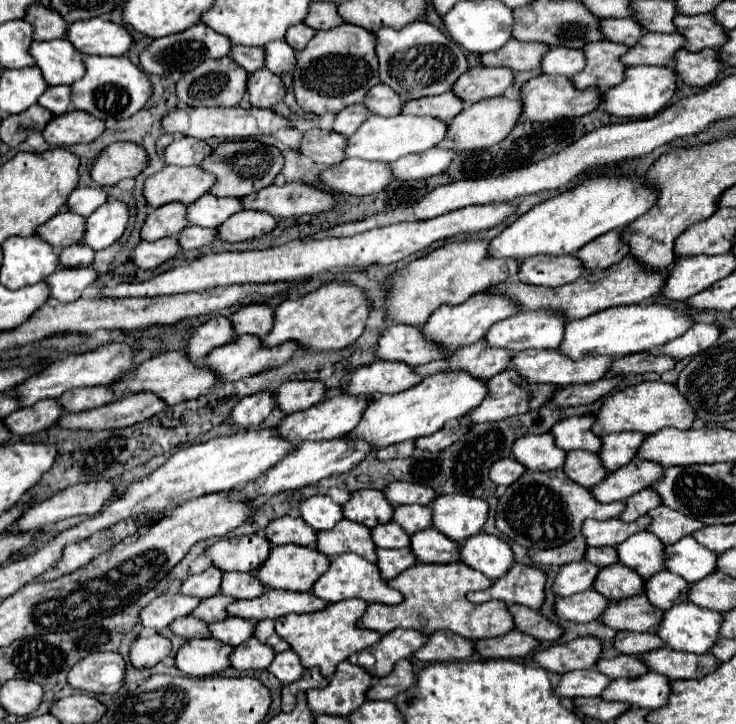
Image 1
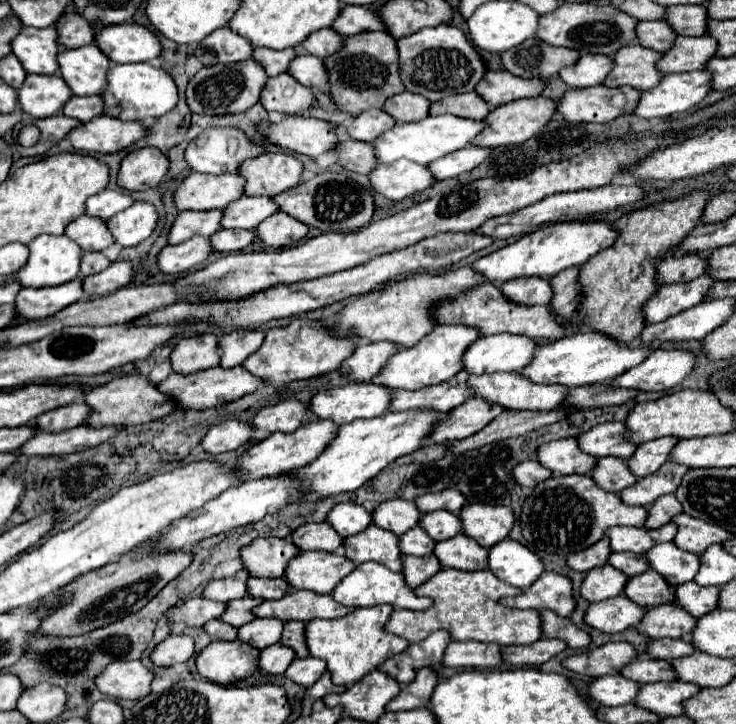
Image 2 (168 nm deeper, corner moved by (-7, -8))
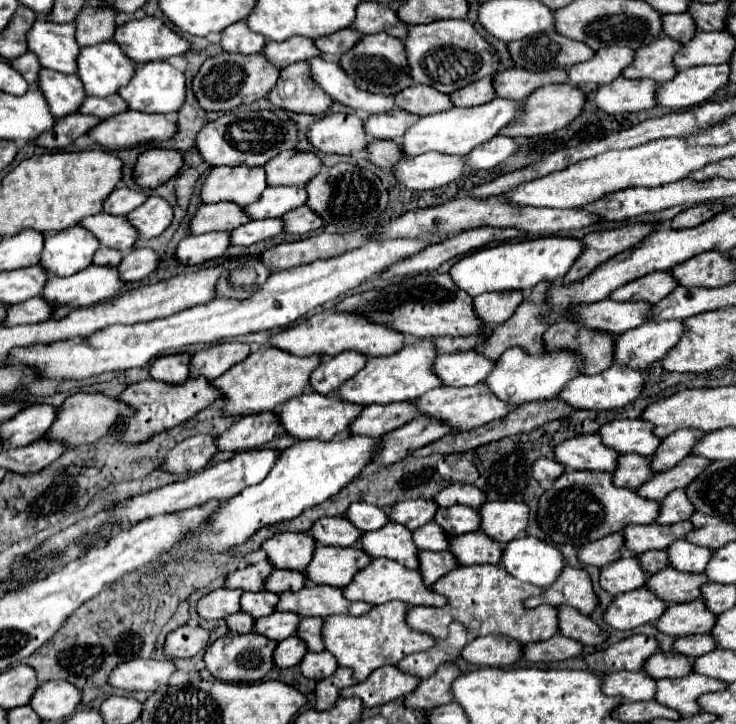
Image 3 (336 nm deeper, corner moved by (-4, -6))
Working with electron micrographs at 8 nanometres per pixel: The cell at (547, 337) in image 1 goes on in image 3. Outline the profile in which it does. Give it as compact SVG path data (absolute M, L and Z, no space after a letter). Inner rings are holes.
M468 350L468 354L442 354L434 360L432 370L440 378L442 386L474 386L484 380L484 374L488 374L492 366L492 360L480 358L474 350Z

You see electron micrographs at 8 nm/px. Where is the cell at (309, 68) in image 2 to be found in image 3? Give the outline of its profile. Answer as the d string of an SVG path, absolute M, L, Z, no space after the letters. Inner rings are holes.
M318 56L310 60L310 70L314 80L320 84L324 92L332 96L332 100L350 106L354 110L362 110L366 114L380 114L394 108L394 96L390 94L374 94L356 86L356 82L332 60Z

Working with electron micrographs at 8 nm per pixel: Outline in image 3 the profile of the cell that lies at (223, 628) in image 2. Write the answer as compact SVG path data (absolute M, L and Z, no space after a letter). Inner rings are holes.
M240 612L240 614L232 614L232 618L226 618L230 632L236 634L248 634L254 628L254 618L248 612Z

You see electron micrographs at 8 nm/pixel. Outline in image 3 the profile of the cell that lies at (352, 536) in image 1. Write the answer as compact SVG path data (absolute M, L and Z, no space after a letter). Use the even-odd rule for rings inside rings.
M392 522L376 532L366 532L362 538L362 548L372 558L392 558L408 568L418 568L418 548L412 540L412 530Z

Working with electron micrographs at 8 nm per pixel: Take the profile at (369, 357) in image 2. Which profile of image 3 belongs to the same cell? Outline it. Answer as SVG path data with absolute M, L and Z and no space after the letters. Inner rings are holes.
M338 354L336 358L324 358L320 366L310 376L310 388L318 394L332 394L338 390L342 382L352 378L358 370L362 370L366 358L362 354Z

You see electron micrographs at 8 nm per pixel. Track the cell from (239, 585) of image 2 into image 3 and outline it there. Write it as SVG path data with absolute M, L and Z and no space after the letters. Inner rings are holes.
M270 560L246 566L242 570L232 572L226 578L226 588L242 588L242 590L250 590L250 592L260 592L264 590L264 580L272 574L274 564Z

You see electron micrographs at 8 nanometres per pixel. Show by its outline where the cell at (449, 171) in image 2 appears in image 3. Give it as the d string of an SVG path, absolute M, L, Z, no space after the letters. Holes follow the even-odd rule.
M496 136L492 138L492 142L484 142L484 146L480 146L480 150L472 150L472 154L466 154L464 158L468 158L468 166L470 168L494 168L498 164L502 164L508 156L512 156L518 150L518 142L514 138L508 136Z

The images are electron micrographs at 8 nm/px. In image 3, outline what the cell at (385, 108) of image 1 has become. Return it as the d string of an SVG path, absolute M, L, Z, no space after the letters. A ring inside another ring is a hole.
M414 84L406 90L402 90L400 94L396 94L396 106L402 110L408 110L412 114L428 116L428 114L436 114L436 110L438 112L450 110L454 104L450 102L448 94L442 94L432 86ZM416 108L436 108L436 110L416 110Z

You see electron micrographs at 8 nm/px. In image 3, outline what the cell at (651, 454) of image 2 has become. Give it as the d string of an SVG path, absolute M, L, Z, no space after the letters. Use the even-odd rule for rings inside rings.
M678 430L662 440L660 450L652 456L652 468L656 472L666 472L674 468L682 458L692 454L692 448L706 436L702 430Z

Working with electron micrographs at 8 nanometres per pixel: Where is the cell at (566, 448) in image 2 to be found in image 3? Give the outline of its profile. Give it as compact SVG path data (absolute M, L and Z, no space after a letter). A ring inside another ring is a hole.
M598 434L576 436L564 440L554 450L556 460L572 470L600 470L600 472L614 472L618 466L618 452L602 444Z

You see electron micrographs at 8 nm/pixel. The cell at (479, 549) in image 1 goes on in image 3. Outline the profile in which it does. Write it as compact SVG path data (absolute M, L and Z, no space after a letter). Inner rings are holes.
M520 536L512 540L504 548L502 564L514 578L544 588L550 586L566 566L556 544L534 536Z

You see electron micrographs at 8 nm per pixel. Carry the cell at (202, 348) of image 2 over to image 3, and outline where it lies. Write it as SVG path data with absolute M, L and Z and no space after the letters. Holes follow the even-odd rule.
M188 354L160 356L150 366L150 378L166 384L182 384L188 376Z

